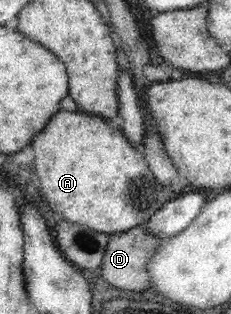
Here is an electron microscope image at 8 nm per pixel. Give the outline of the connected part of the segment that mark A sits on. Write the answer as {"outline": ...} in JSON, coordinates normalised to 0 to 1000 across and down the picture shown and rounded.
{"outline":[[[247,357],[221,389],[203,395],[203,408],[160,427],[143,439],[143,478],[152,478],[152,548],[177,583],[177,611],[190,624],[190,637],[208,643],[234,675],[255,675],[281,701],[299,707],[325,707],[325,713],[351,720],[377,720],[394,732],[424,742],[498,745],[528,742],[545,732],[567,732],[593,720],[615,717],[628,704],[641,704],[658,682],[688,669],[753,618],[732,596],[706,592],[671,567],[671,557],[654,548],[636,506],[615,494],[610,481],[558,455],[558,443],[532,430],[524,411],[481,404],[472,385],[437,369],[385,366],[377,360],[342,363],[342,357]]]}

